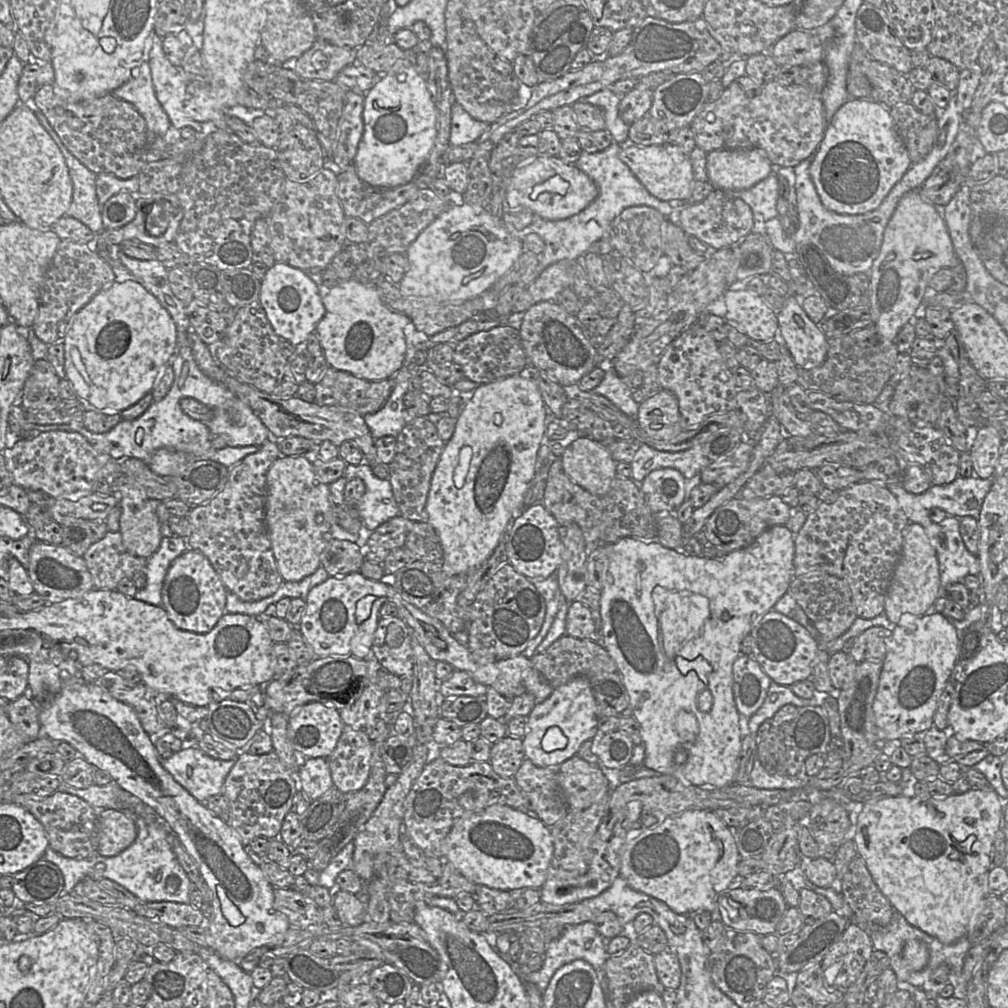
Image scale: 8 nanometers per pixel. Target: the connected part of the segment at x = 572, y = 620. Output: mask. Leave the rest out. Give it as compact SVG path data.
M580 600L569 605L566 634L578 639L590 639L602 645L602 632L594 624L592 611Z

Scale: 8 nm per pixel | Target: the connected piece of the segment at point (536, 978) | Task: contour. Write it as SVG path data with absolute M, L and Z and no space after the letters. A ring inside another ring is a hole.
M592 921L565 926L563 933L548 944L544 964L541 969L531 974L523 974L519 964L516 961L513 961L508 954L500 955L511 966L515 973L517 973L524 985L527 982L532 982L537 985L542 993L544 993L555 972L562 966L578 959L588 962L596 970L598 977L600 977L599 972L600 970L604 970L604 966L610 956L607 951L608 941L609 940L606 940L597 931L596 926Z

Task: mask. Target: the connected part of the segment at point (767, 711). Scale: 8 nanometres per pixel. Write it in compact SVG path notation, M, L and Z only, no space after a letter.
M771 681L768 696L759 710L748 719L750 734L756 736L759 727L766 720L772 719L784 705L792 704L798 708L808 705L823 705L824 696L816 693L814 698L803 699L796 696L790 687Z

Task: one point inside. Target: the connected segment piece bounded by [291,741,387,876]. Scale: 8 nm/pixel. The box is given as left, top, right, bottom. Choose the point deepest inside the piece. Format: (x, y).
(358, 806)

